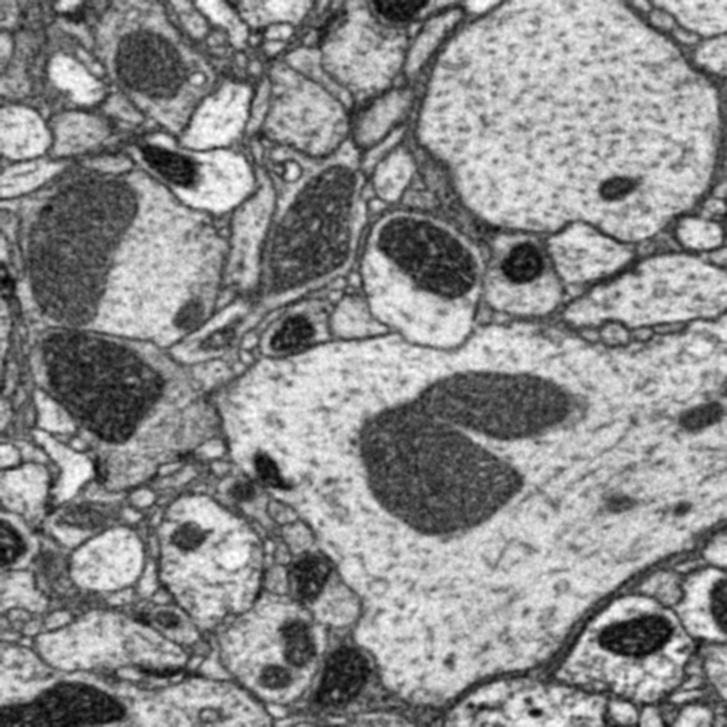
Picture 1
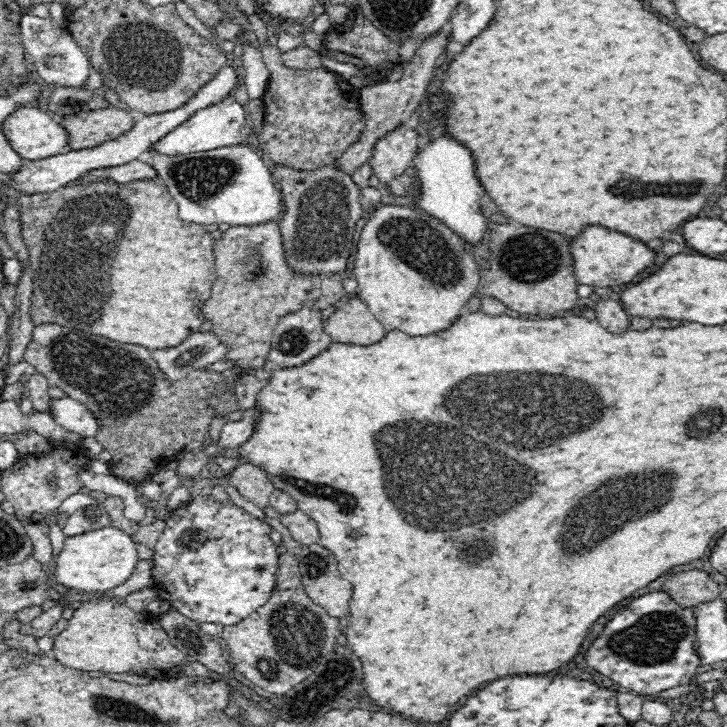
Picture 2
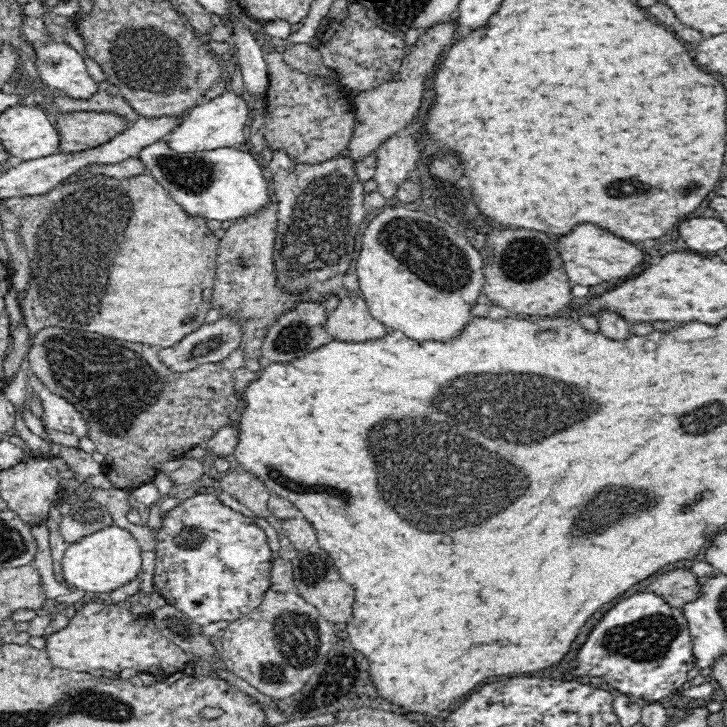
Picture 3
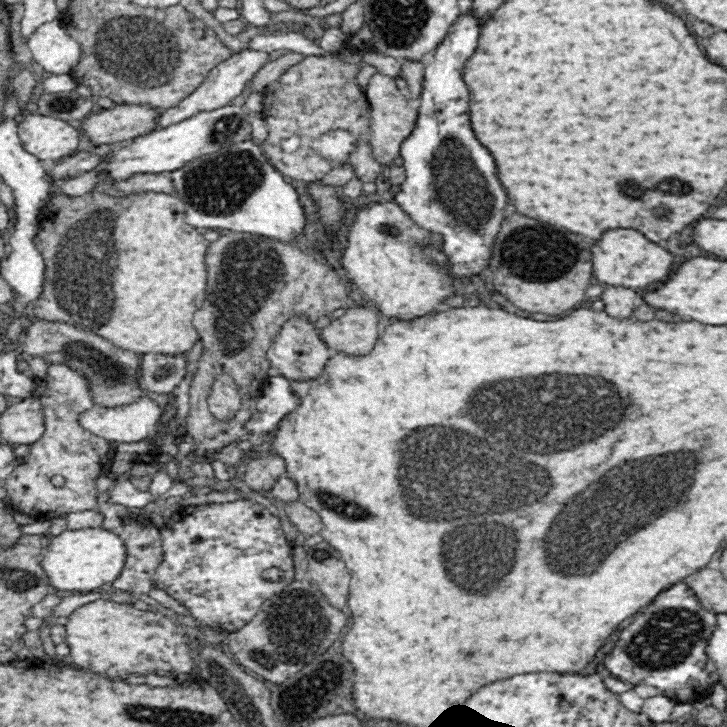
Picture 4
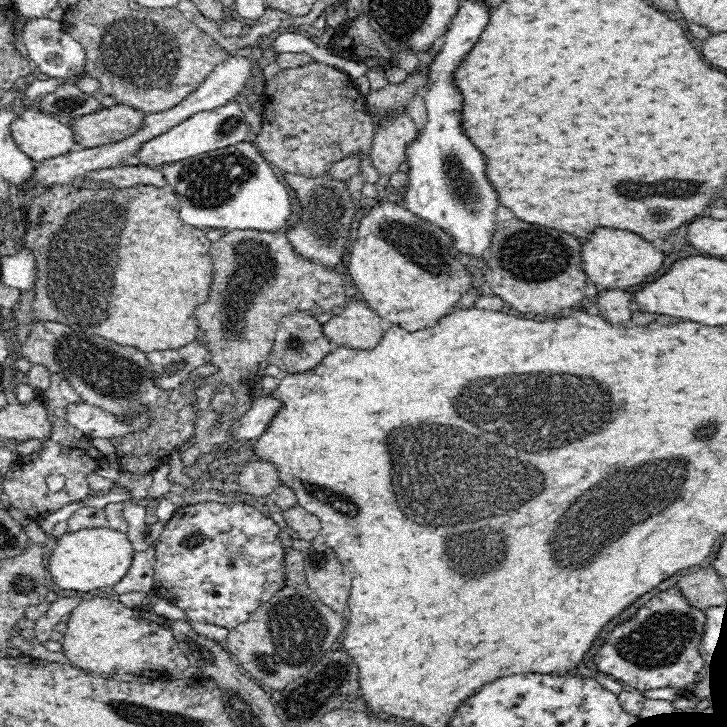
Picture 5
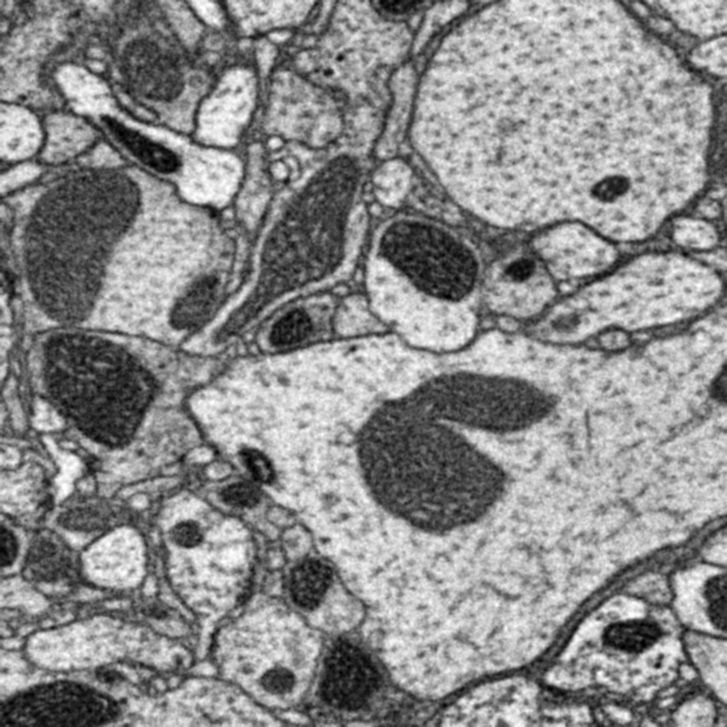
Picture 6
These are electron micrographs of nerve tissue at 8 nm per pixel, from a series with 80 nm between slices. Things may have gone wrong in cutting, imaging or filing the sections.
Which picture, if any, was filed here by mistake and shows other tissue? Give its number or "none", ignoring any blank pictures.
none

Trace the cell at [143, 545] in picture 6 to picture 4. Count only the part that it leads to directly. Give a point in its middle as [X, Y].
[80, 559]

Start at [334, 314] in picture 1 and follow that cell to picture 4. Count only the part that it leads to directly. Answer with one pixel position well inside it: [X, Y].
[355, 334]

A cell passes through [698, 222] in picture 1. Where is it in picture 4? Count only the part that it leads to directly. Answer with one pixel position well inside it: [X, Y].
[726, 238]

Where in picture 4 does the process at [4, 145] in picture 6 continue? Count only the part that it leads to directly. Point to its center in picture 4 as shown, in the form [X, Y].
[49, 139]

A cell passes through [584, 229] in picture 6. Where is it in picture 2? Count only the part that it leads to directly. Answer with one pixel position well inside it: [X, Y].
[605, 257]

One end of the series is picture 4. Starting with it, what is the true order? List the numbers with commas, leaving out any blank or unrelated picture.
4, 5, 2, 3, 1, 6

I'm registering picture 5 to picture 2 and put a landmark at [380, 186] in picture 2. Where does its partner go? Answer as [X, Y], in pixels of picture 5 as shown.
[380, 186]

